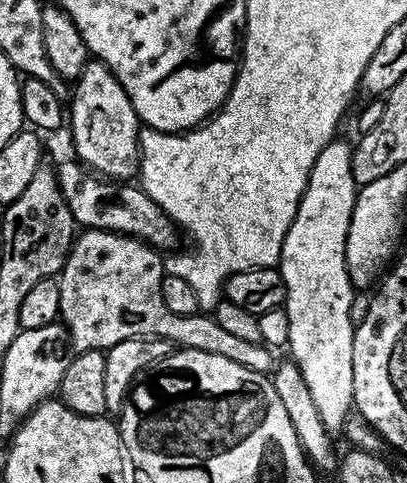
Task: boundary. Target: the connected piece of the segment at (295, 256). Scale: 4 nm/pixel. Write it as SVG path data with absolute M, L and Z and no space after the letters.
M334 138L326 144L325 149L319 154L319 158L315 158L315 166L309 175L309 181L305 187L305 193L301 195L301 201L297 207L295 218L291 222L291 226L287 230L287 238L283 238L283 250L279 261L279 271L283 282L285 283L285 302L284 310L287 318L291 322L291 334L289 335L289 343L287 345L288 355L297 363L299 370L303 374L303 382L307 382L308 388L311 390L311 399L315 401L315 407L319 410L319 418L323 418L323 426L327 426L330 434L337 434L344 429L347 421L350 419L353 407L353 330L355 327L355 316L349 311L353 308L353 295L355 289L349 271L347 270L347 258L345 257L345 247L347 246L347 226L351 226L351 214L353 207L357 201L357 193L359 186L355 182L355 178L351 174L351 158L353 157L352 147L347 143L344 144L341 138Z

